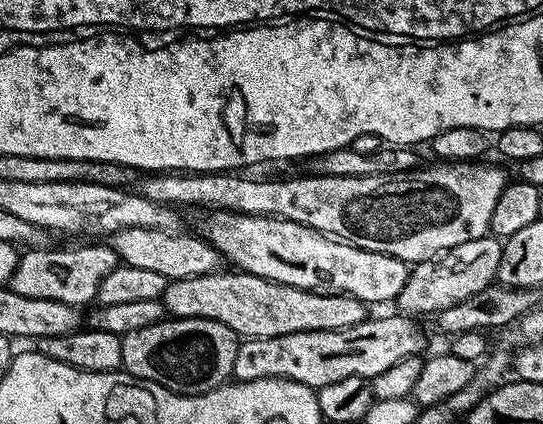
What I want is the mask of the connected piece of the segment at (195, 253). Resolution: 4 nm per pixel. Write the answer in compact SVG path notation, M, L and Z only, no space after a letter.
M128 227L127 229L121 229L119 233L113 234L109 238L108 244L111 249L117 251L119 258L125 264L132 267L144 267L148 271L157 271L159 275L164 275L167 281L192 279L196 275L217 273L223 268L223 254L218 253L216 247L212 247L205 236L198 235L198 237L193 237L190 233L182 232L167 231L165 229L145 229L144 227Z

